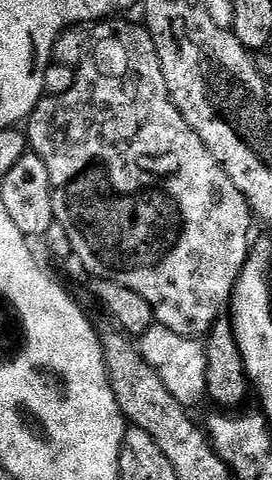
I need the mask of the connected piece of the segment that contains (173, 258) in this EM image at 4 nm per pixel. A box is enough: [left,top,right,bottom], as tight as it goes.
[27,17,255,337]

